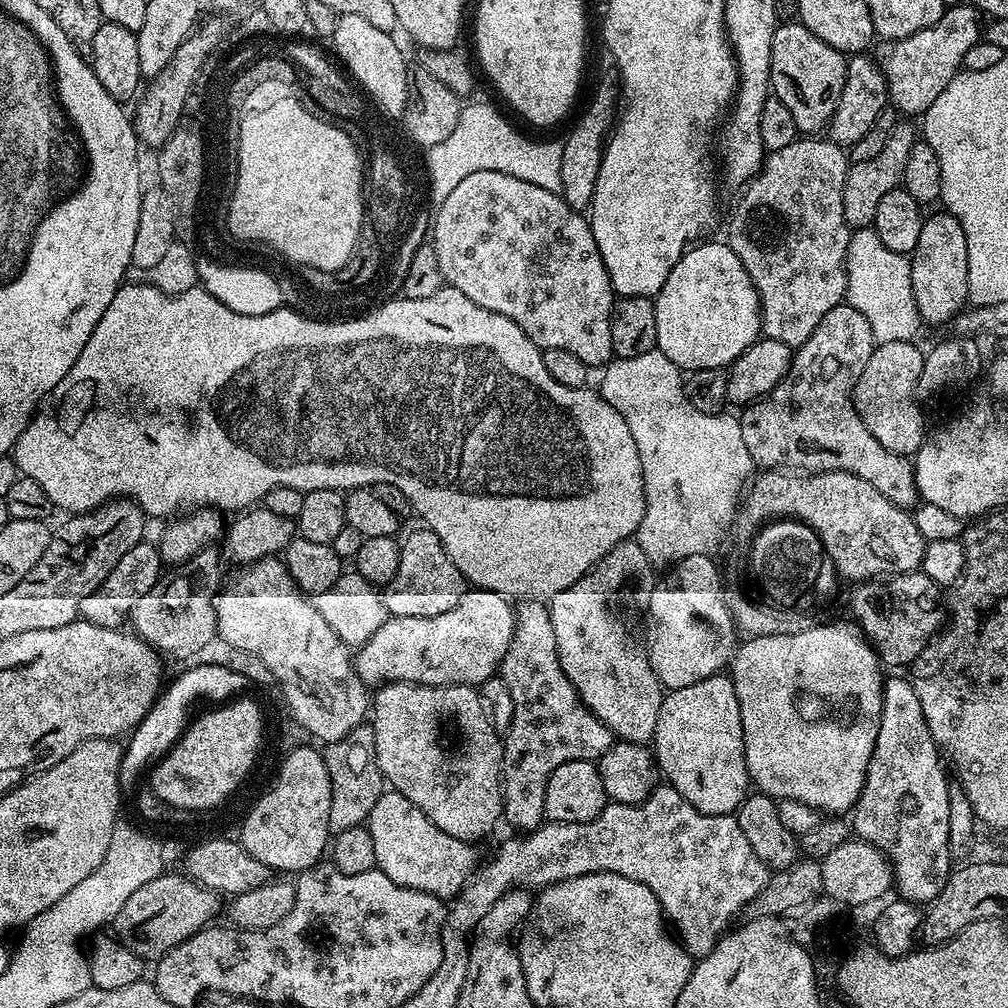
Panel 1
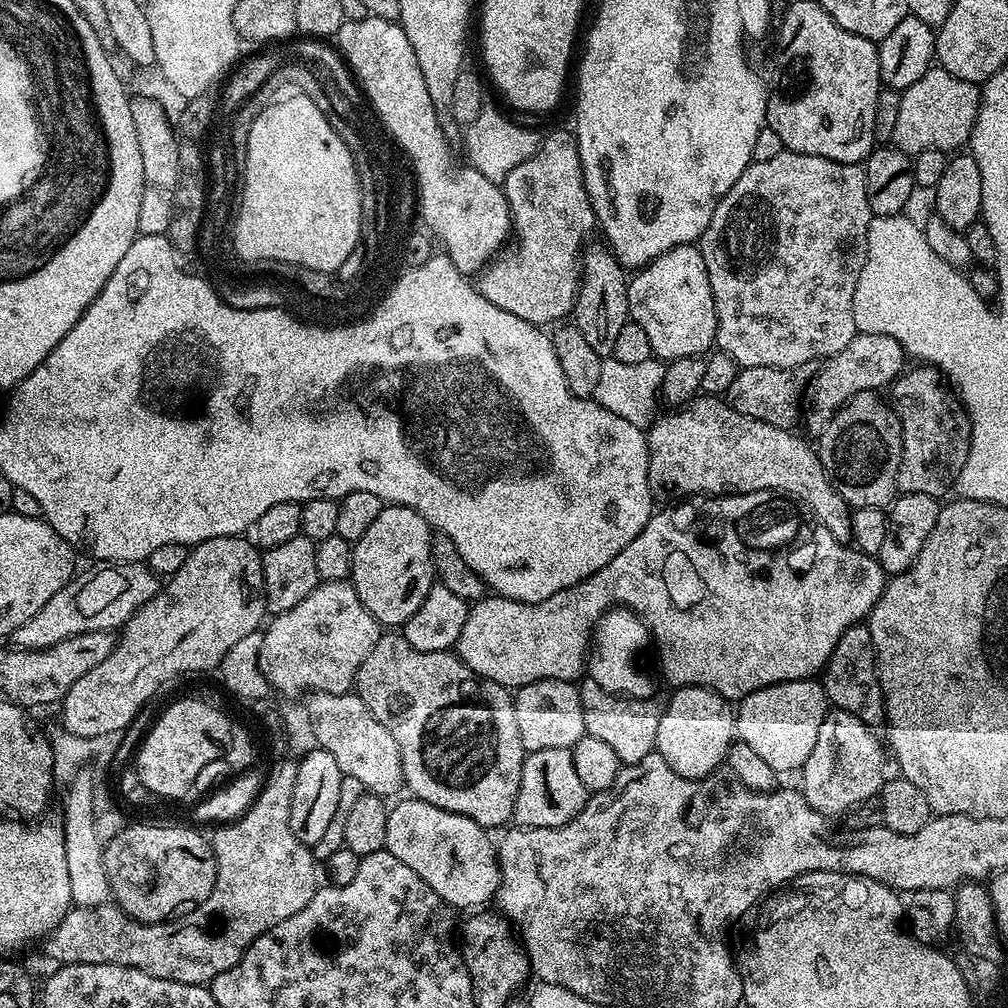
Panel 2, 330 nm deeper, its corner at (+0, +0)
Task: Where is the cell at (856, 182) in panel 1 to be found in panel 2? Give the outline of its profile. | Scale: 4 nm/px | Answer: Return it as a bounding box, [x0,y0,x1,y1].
[891,66,982,154]

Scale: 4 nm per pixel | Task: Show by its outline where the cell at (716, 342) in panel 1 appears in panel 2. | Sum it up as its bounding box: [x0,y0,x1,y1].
[627,244,715,362]

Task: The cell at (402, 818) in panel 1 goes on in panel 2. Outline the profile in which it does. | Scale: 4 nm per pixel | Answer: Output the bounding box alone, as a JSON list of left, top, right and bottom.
[385,798,500,910]

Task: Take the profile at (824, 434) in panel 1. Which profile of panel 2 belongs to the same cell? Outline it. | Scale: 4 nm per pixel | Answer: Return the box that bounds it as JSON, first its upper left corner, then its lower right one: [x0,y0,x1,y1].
[726,363,815,429]

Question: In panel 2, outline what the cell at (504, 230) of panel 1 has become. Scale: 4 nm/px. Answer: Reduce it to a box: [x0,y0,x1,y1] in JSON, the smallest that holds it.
[334,14,512,274]

